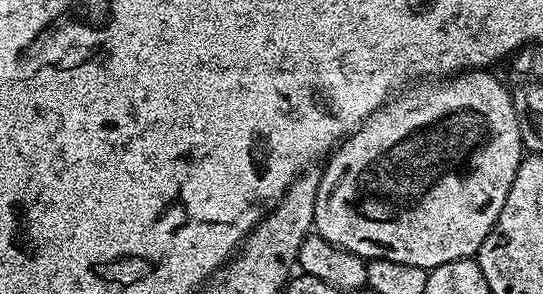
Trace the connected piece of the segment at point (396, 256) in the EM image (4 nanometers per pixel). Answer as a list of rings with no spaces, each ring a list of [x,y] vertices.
[[[469,69],[464,73],[442,78],[440,81],[425,81],[398,94],[396,98],[377,110],[355,134],[348,136],[345,142],[328,156],[324,164],[325,171],[320,172],[319,193],[315,197],[313,231],[322,235],[331,245],[342,247],[344,251],[349,251],[366,261],[371,259],[399,261],[399,265],[415,265],[432,269],[451,261],[474,258],[477,250],[483,245],[487,233],[491,233],[491,229],[499,221],[503,201],[507,201],[511,181],[515,181],[515,173],[523,158],[522,116],[518,115],[516,107],[513,106],[511,91],[508,91],[492,75],[493,73],[489,69]]]

